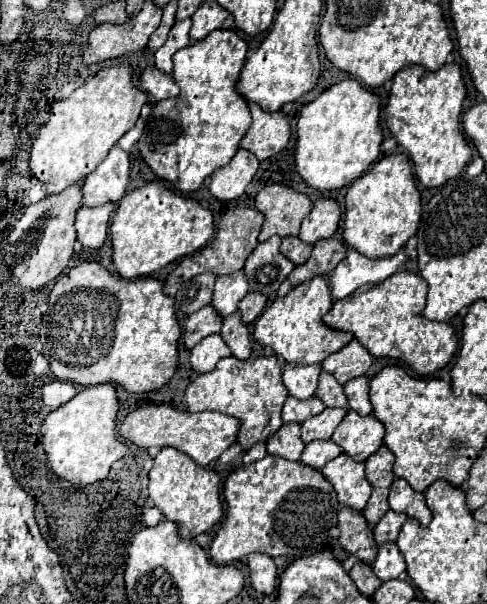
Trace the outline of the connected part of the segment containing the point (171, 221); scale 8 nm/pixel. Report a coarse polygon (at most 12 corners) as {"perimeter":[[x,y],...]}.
{"perimeter":[[153,180],[119,200],[113,264],[149,276],[215,234],[213,212]]}

